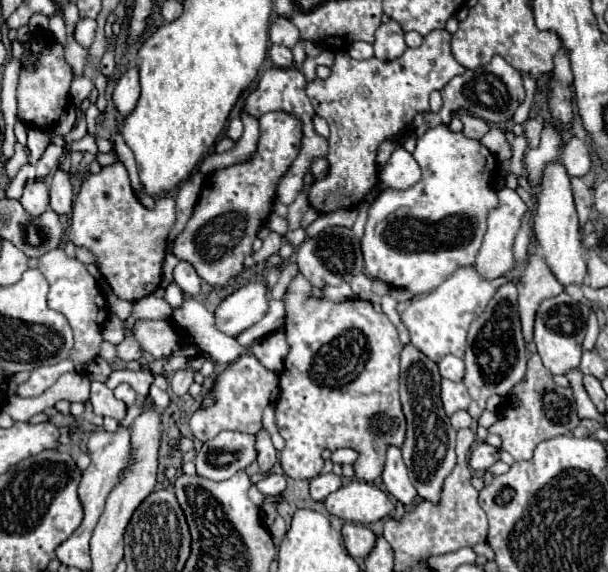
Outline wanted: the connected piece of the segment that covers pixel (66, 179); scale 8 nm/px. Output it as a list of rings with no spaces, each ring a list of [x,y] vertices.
[[[56,170],[52,184],[50,184],[50,208],[56,214],[70,214],[72,212],[72,184],[70,174],[64,170]]]

